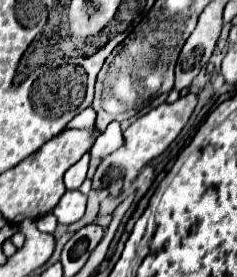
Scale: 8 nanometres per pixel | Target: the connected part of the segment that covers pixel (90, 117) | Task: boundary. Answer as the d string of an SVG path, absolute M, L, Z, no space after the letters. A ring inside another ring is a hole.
M87 107L85 111L81 111L77 117L73 117L67 127L69 129L91 129L95 123L95 111L91 107Z

